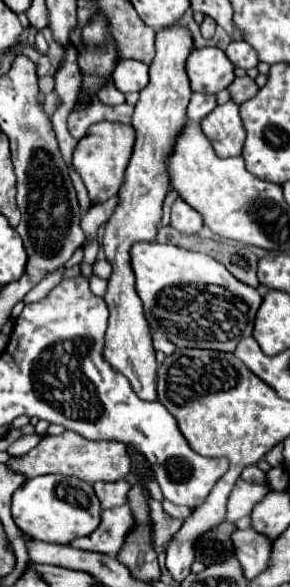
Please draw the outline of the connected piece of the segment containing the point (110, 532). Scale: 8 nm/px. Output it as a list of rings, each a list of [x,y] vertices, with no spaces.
[[[129,505],[107,509],[101,513],[101,525],[89,535],[73,541],[77,549],[89,549],[105,555],[117,555],[135,525],[135,517]]]

